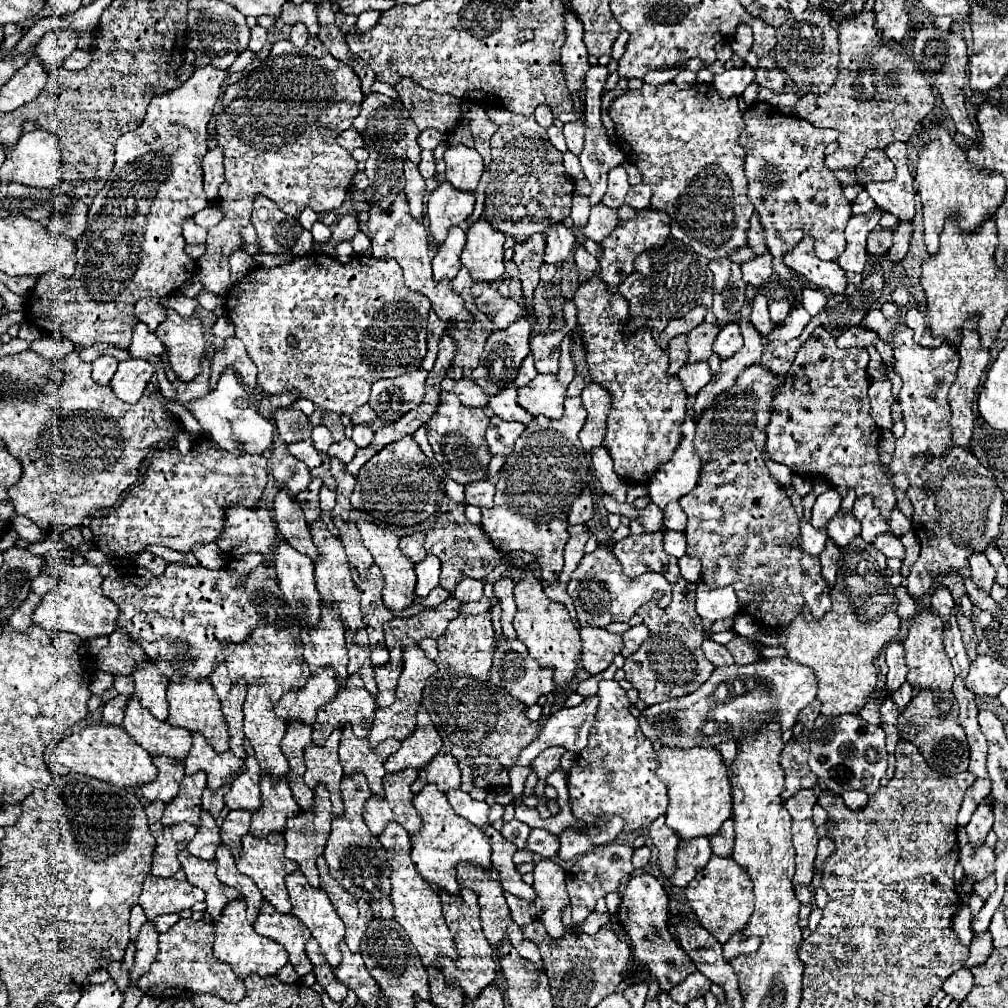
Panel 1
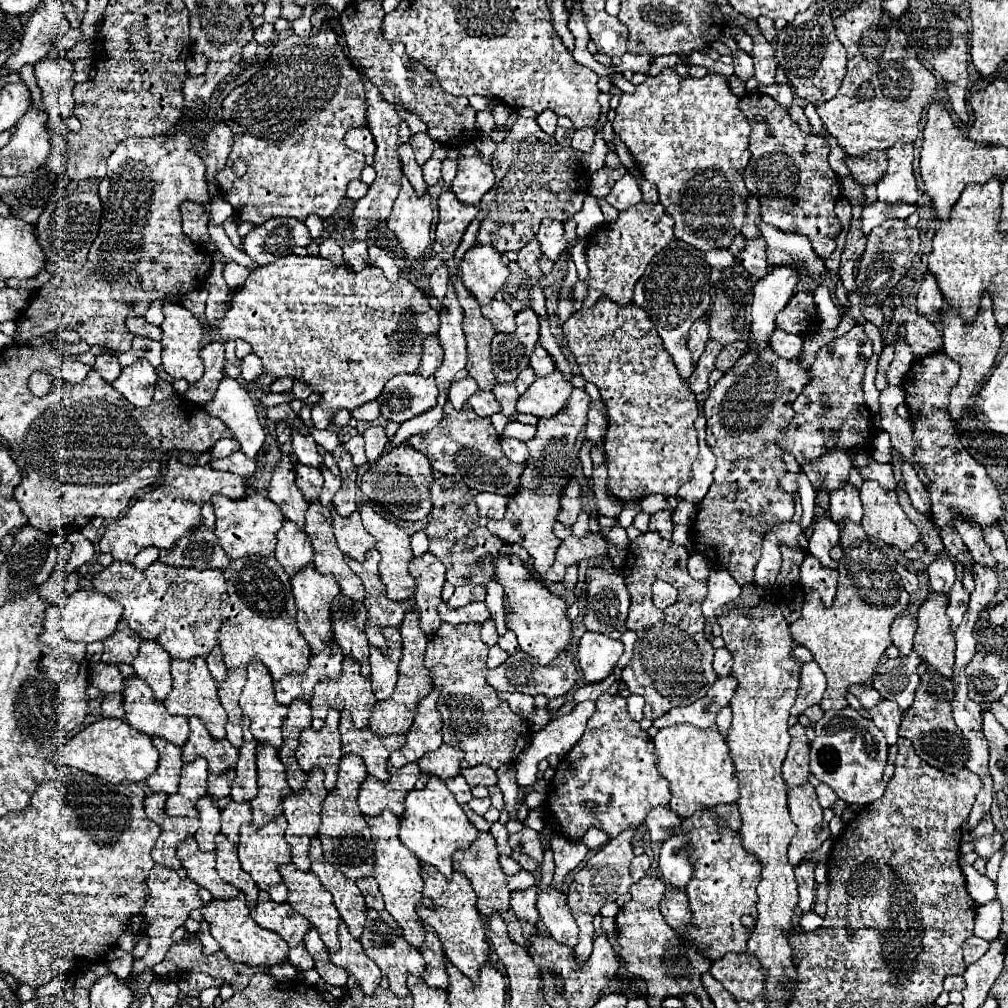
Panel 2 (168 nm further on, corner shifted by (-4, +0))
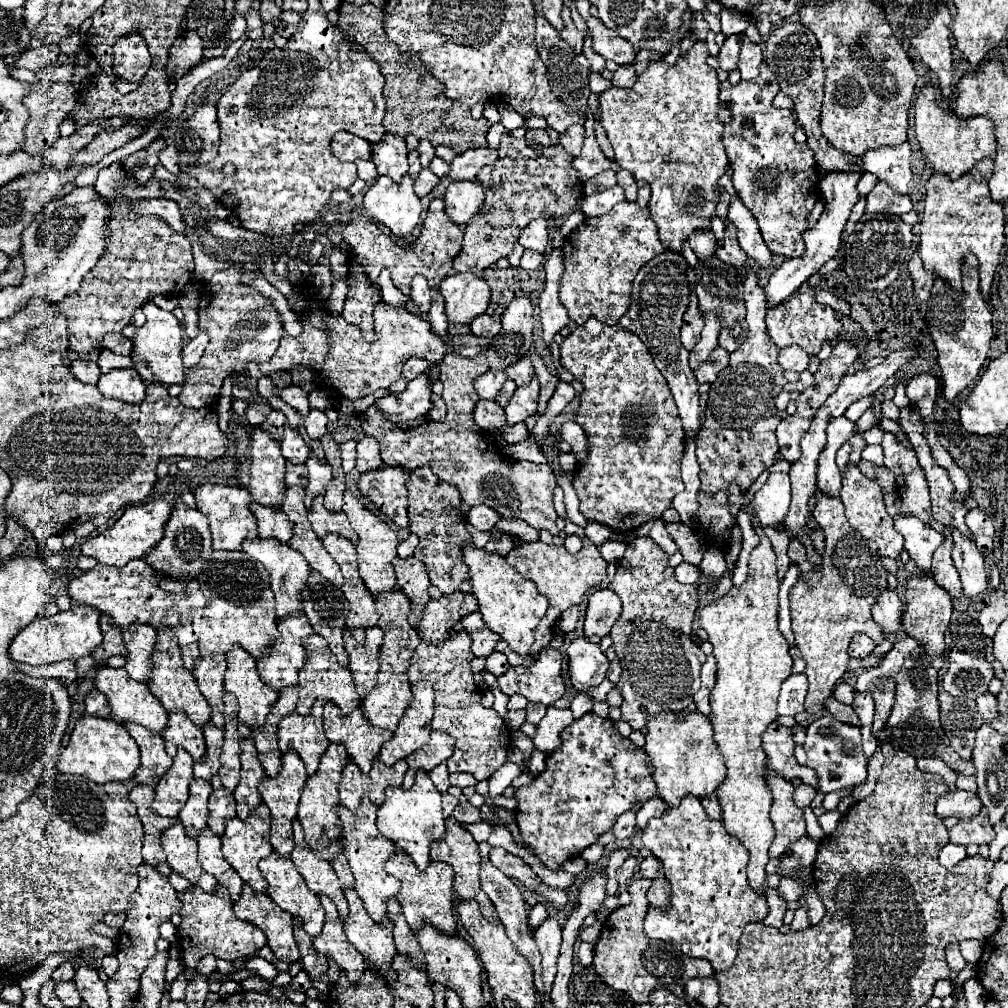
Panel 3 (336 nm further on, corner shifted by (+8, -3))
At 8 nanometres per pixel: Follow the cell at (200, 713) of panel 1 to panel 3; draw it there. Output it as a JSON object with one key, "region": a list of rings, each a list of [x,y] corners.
{"region":[[[158,630],[158,640],[156,640],[156,648],[152,654],[152,680],[148,682],[152,694],[160,700],[160,704],[172,712],[172,710],[184,710],[186,716],[198,726],[204,728],[210,720],[210,704],[206,702],[206,698],[200,694],[198,686],[196,686],[196,678],[184,668],[182,664],[182,654],[178,646],[170,644],[170,638],[166,638],[164,634],[168,634],[168,630]]]}

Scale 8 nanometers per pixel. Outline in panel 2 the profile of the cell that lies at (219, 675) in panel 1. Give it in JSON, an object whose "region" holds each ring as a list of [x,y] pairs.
{"region":[[[218,647],[212,649],[212,651],[206,655],[206,663],[208,663],[208,669],[210,669],[212,677],[214,677],[218,683],[224,681],[224,677],[226,677],[226,665],[224,665],[224,661],[222,661],[222,653],[220,653]]]}

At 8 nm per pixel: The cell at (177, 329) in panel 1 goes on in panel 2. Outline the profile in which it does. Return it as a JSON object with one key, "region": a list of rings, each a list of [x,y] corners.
{"region":[[[164,303],[162,311],[164,311],[164,323],[160,325],[162,329],[162,339],[160,339],[162,369],[174,379],[186,379],[188,383],[194,383],[204,373],[204,365],[198,355],[202,349],[202,325],[188,309],[184,309],[178,303]]]}

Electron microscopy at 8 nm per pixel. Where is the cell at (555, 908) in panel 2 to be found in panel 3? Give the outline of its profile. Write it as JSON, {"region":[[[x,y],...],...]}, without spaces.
{"region":[[[546,918],[536,930],[534,940],[538,942],[540,954],[542,954],[542,980],[546,986],[546,992],[552,988],[552,980],[556,976],[556,960],[560,956],[560,944],[562,944],[562,928],[554,918]]]}

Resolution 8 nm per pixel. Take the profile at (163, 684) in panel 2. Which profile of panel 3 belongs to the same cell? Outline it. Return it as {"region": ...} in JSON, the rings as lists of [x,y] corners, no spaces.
{"region":[[[140,624],[124,630],[124,644],[128,648],[124,670],[132,680],[148,682],[152,678],[152,652],[156,646],[156,630]]]}

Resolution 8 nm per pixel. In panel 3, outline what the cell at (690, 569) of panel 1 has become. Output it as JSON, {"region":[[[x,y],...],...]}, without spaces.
{"region":[[[682,562],[682,564],[676,566],[676,578],[678,578],[680,582],[686,582],[686,584],[696,584],[698,572],[700,572],[698,566],[692,566],[692,564],[688,564],[688,562]]]}

